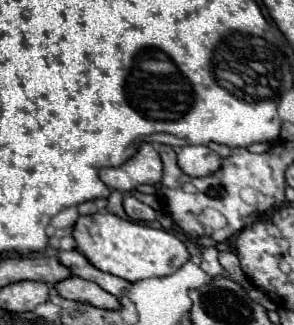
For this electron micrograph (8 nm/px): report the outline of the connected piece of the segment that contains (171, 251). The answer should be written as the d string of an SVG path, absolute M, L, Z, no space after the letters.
M110 212L78 216L76 224L72 226L72 238L76 240L76 250L82 252L98 270L116 274L118 278L124 278L128 282L174 274L184 262L190 260L186 246L172 231L122 220L120 216Z

